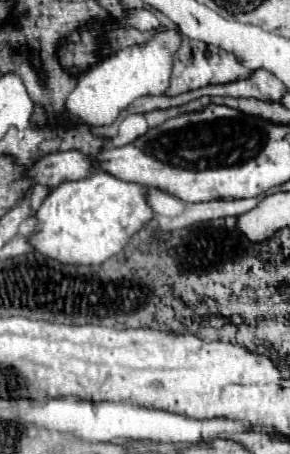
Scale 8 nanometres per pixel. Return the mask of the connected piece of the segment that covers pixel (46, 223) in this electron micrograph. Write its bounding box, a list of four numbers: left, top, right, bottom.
[29,171,153,265]

